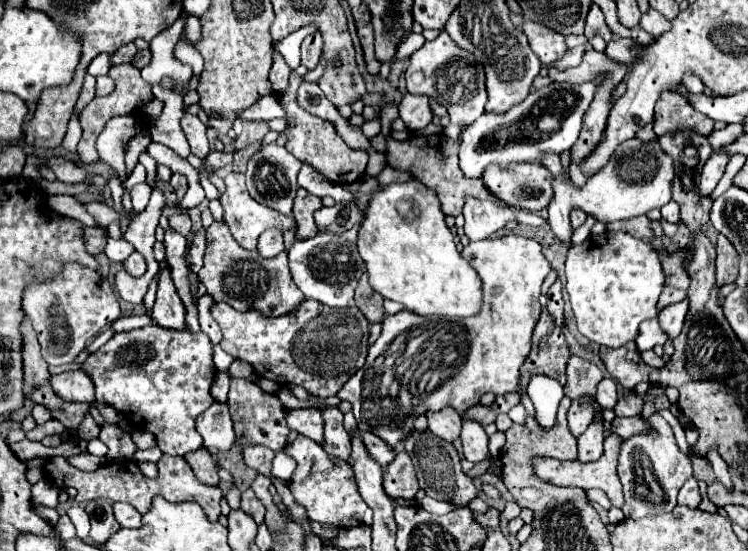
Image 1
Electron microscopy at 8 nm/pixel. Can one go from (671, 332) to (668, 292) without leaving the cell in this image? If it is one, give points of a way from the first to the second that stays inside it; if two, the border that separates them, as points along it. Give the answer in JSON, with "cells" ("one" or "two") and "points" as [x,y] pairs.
{"cells":"two","points":[[659,311],[661,309],[664,309],[665,307],[668,307],[669,305],[680,303],[680,300],[687,299]]}

